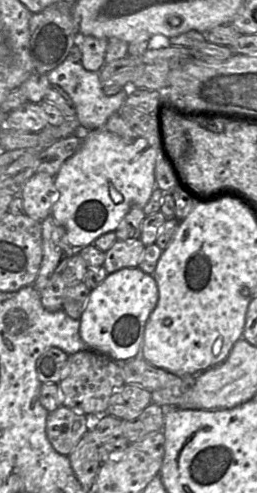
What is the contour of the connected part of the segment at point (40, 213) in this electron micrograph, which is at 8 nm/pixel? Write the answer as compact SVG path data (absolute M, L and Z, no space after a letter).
M36 172L24 184L20 196L24 214L42 221L51 214L51 208L58 197L54 177L45 172Z

